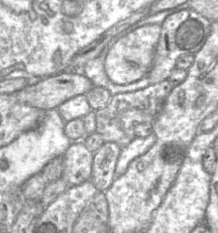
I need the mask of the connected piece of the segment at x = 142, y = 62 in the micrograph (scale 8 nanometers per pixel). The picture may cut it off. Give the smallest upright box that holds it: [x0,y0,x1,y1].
[104,24,161,85]

